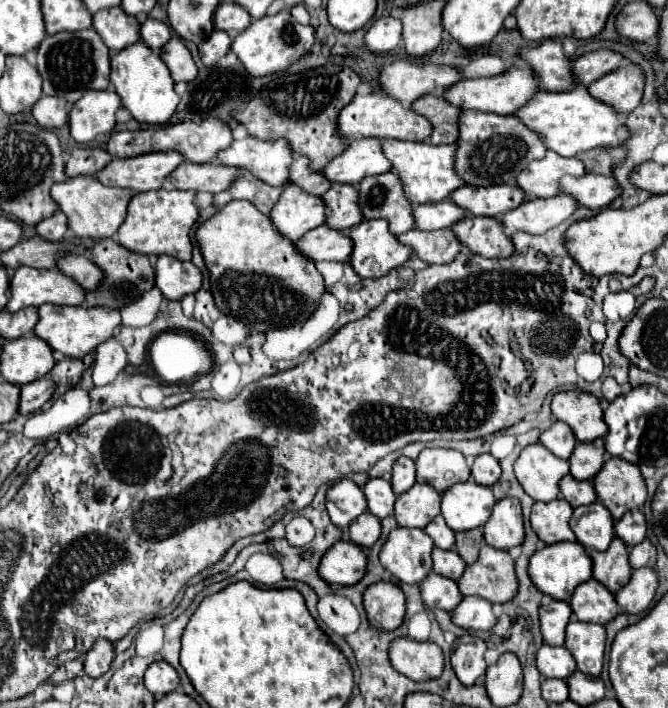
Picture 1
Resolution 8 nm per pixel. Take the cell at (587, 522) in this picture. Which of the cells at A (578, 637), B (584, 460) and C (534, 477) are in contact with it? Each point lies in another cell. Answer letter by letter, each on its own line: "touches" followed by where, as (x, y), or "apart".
A: apart
B: apart
C: apart

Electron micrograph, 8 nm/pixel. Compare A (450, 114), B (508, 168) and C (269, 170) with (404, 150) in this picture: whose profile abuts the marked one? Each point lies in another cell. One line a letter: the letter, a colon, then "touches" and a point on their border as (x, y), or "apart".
A: touches (440, 144)
B: touches (453, 167)
C: apart

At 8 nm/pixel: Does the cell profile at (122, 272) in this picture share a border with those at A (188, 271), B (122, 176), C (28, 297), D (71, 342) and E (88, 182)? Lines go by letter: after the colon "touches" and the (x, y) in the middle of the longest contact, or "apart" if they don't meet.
A: touches (154, 272)
B: apart
C: touches (84, 296)
D: touches (101, 307)
E: touches (100, 238)

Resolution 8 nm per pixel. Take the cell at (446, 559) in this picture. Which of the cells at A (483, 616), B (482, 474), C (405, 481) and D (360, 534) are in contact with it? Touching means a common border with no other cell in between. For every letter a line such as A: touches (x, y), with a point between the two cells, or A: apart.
A: apart
B: apart
C: apart
D: apart

